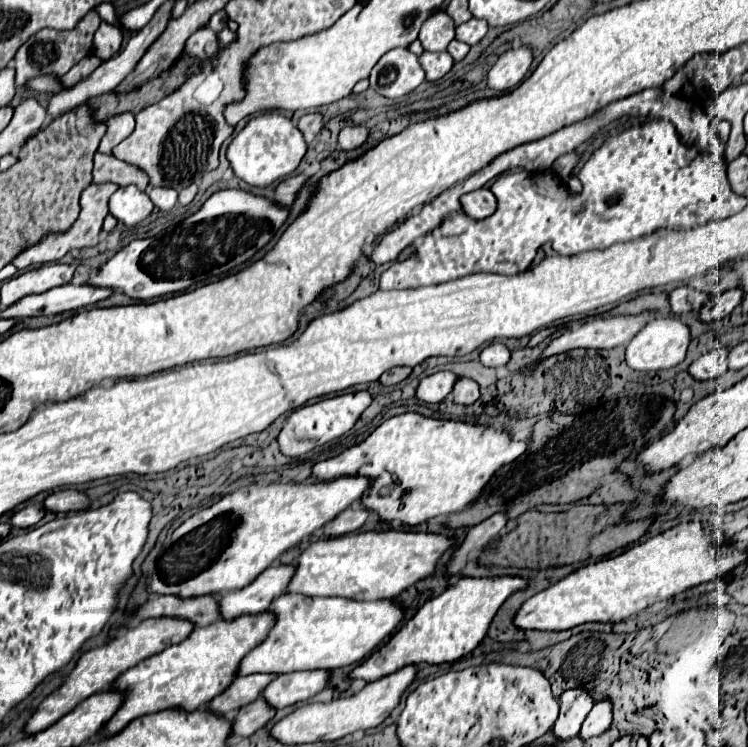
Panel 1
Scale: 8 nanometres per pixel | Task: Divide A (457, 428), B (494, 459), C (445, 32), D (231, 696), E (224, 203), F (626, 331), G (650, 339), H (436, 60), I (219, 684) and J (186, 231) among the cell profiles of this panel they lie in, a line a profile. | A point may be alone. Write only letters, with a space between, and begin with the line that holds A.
A B
C
D
E J
F
G
H
I

